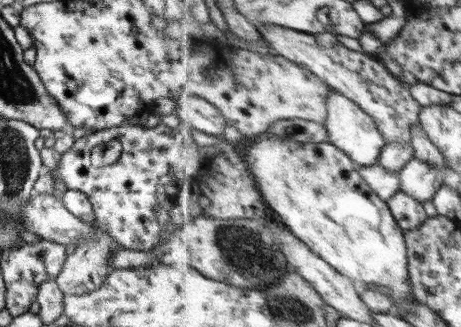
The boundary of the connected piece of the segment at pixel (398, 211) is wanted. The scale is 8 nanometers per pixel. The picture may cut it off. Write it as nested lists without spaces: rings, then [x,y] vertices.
[[[403,190],[389,200],[389,205],[405,231],[420,228],[429,219],[424,203]]]

